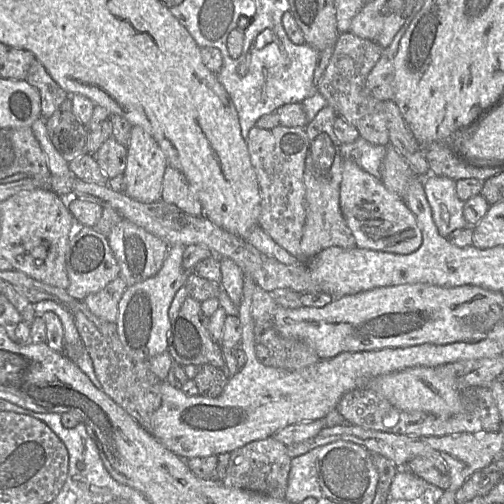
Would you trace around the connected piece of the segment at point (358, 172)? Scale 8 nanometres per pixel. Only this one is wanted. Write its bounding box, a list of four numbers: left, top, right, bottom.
[340,159,422,254]

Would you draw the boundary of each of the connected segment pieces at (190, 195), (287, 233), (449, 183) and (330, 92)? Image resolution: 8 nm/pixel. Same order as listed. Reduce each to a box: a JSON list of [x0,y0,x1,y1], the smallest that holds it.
[[161,164,202,215],[246,125,308,258],[422,174,468,239],[317,32,389,146]]

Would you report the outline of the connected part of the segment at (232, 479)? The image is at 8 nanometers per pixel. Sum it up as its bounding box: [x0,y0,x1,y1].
[221,436,292,500]

